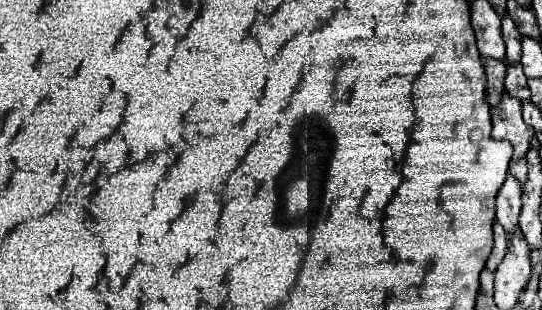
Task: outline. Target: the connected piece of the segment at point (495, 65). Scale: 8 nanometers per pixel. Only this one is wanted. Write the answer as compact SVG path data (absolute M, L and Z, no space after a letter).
M485 59L485 73L487 73L487 101L489 105L497 105L503 93L503 79L505 79L505 65L497 59Z

